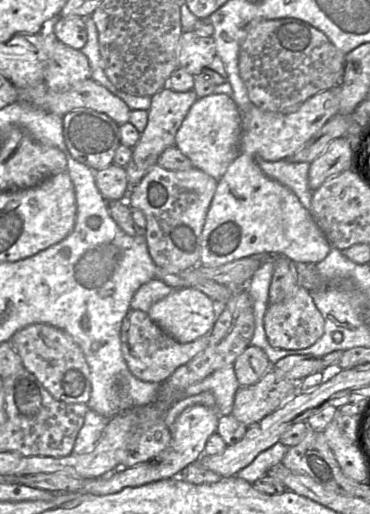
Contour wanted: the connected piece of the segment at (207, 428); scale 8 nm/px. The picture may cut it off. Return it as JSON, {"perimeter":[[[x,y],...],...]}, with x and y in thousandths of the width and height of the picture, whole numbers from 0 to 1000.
{"perimeter":[[[522,788],[503,794],[457,833],[462,856],[438,881],[400,899],[359,909],[322,911],[292,926],[243,934],[208,957],[292,963],[316,959],[341,947],[373,947],[397,940],[486,926],[500,909],[543,891],[562,852],[584,842],[589,817],[592,805],[578,794],[546,788]]]}

